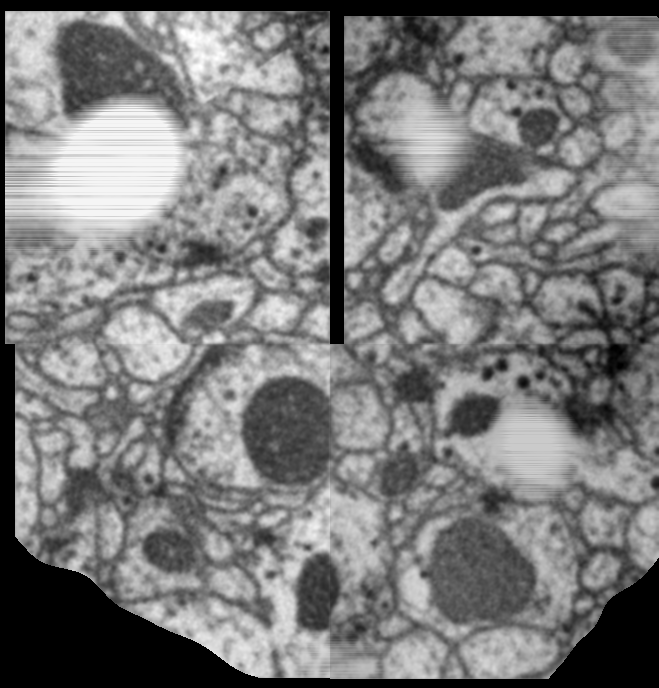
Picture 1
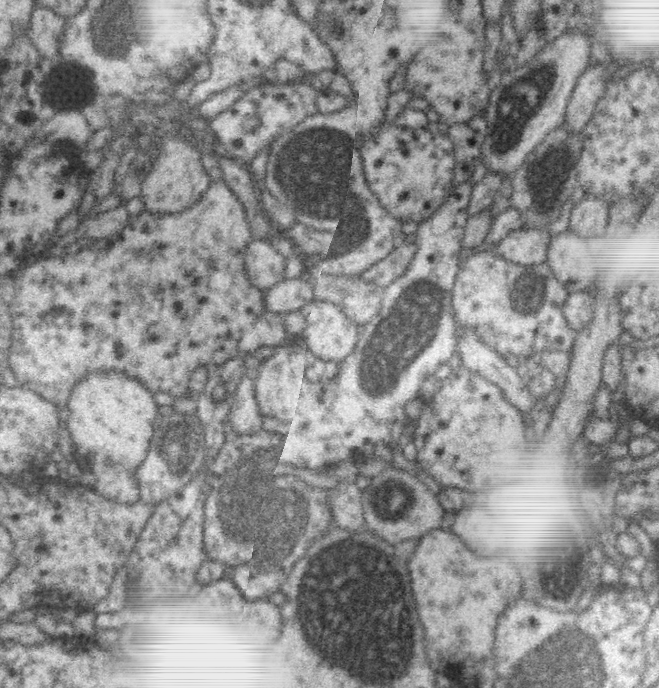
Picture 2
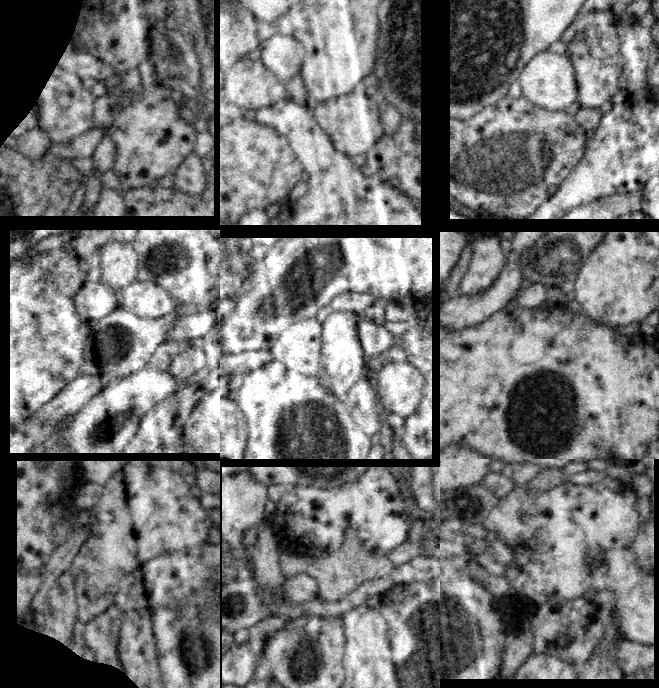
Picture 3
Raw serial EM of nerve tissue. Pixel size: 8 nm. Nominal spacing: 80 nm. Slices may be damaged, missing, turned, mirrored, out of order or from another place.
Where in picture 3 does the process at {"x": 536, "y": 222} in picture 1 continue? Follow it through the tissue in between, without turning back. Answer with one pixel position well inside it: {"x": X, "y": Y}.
{"x": 187, "y": 325}

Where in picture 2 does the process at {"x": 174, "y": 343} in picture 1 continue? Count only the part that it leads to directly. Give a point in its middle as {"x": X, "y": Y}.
{"x": 112, "y": 416}

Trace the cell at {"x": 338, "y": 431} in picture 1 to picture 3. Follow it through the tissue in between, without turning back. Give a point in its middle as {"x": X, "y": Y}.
{"x": 451, "y": 461}

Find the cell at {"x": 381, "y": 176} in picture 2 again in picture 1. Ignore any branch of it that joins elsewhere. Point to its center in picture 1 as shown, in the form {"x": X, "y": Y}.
{"x": 571, "y": 299}

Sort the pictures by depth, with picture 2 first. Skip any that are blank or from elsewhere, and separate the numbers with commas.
2, 3, 1

